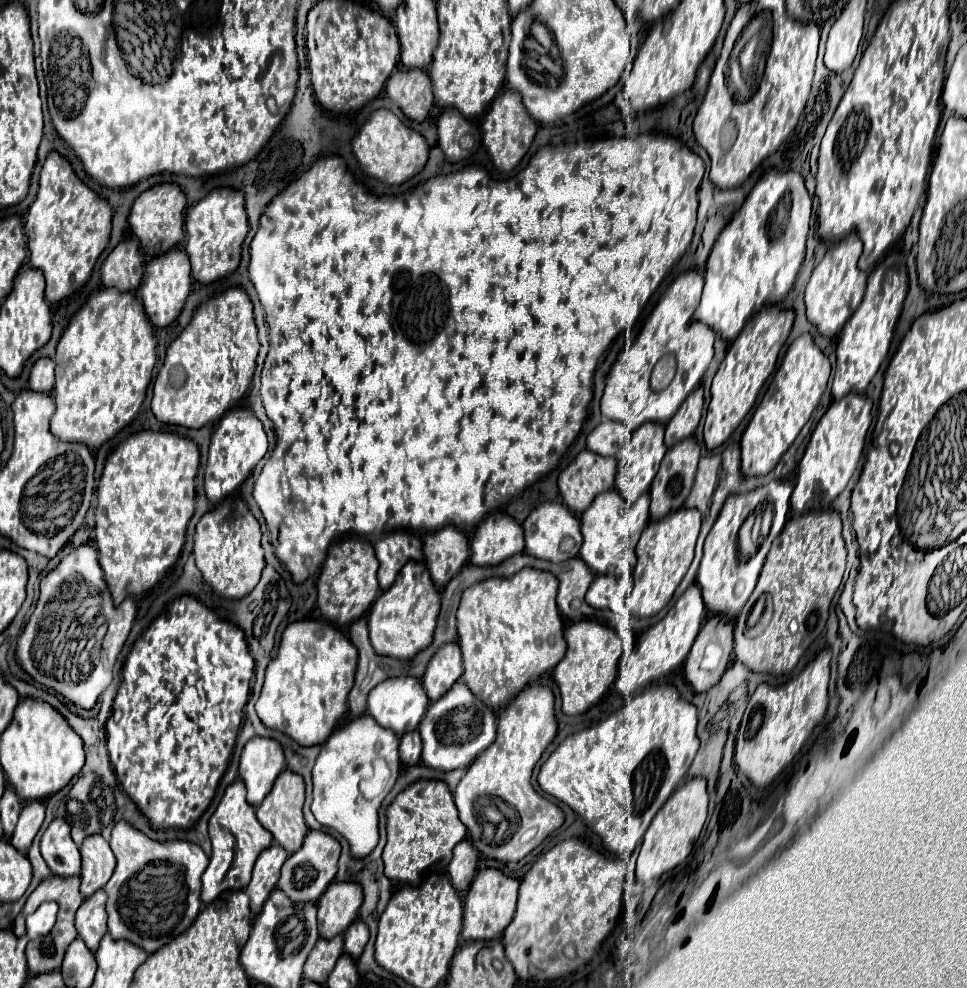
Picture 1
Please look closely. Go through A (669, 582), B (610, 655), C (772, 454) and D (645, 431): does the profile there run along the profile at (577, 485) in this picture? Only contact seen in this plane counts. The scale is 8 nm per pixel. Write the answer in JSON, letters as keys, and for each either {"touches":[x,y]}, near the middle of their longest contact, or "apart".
{"A":"apart","B":"apart","C":"apart","D":{"touches":[616,464]}}

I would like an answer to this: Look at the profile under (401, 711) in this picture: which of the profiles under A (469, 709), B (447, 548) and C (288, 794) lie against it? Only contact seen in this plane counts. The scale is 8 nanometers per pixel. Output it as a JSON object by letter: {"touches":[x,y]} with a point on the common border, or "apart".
{"A":{"touches":[423,715]},"B":"apart","C":"apart"}

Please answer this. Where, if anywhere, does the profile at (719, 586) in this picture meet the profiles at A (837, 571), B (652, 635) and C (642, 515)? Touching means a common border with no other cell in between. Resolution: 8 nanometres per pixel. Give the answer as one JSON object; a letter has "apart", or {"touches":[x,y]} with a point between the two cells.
{"A":{"touches":[768,553]},"B":{"touches":[702,597]},"C":"apart"}

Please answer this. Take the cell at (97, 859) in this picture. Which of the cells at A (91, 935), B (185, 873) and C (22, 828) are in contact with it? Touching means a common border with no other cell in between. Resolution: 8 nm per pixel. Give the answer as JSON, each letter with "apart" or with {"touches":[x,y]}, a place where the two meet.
{"A":{"touches":[93,893]},"B":{"touches":[115,863]},"C":"apart"}

